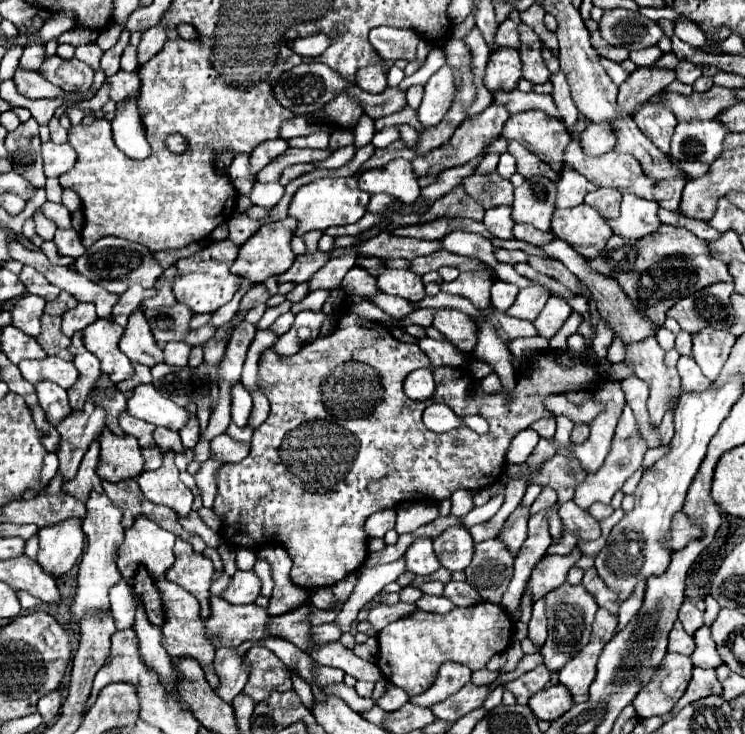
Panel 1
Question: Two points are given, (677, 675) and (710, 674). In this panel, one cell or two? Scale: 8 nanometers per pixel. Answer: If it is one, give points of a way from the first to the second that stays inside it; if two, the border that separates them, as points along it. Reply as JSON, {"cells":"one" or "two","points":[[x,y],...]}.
{"cells":"two","points":[[669,716],[669,714],[672,712],[672,709],[676,706],[676,703],[682,698],[682,695],[684,695],[684,693],[686,692],[695,666]]}

